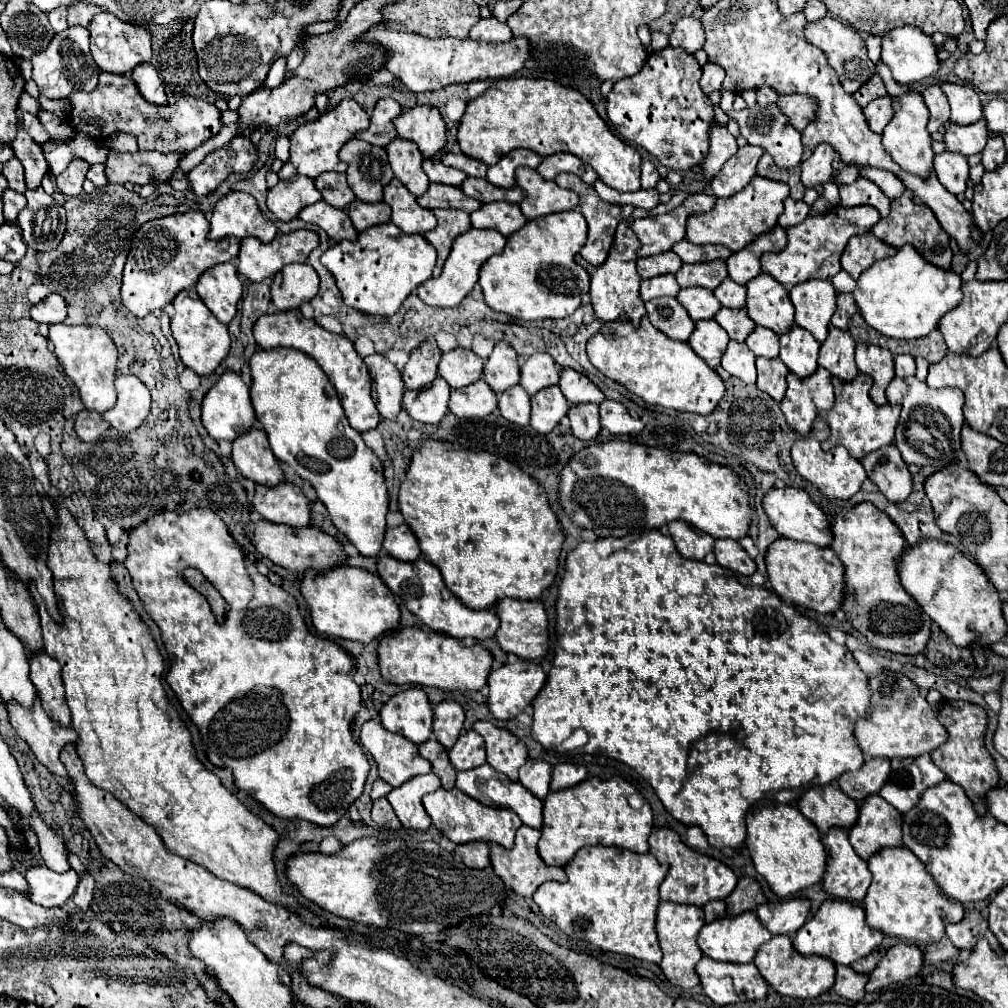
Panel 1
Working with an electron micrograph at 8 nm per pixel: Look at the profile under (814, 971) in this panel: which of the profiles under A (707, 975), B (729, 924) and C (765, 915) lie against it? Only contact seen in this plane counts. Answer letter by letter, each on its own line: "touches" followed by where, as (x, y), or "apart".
A: touches (761, 974)
B: touches (760, 946)
C: touches (783, 934)

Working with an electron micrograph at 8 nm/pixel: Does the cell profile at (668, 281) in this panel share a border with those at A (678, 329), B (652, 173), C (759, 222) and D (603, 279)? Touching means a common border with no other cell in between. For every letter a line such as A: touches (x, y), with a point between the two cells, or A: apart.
A: touches (660, 296)
B: apart
C: apart
D: touches (639, 292)

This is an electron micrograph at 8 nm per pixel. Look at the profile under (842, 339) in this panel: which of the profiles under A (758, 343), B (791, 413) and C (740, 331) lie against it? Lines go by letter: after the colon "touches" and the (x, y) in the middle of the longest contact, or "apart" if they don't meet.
A: apart
B: touches (826, 369)
C: apart

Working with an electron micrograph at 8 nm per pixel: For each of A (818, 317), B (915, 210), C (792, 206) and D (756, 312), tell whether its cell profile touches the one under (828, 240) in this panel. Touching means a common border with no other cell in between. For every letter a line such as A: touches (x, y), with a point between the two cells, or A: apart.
A: touches (810, 280)
B: touches (874, 224)
C: touches (798, 222)
D: touches (775, 279)

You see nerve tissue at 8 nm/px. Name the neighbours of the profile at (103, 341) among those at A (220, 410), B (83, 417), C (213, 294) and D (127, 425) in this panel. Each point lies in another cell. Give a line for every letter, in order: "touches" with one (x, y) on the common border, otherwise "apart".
A: apart
B: touches (93, 410)
C: apart
D: touches (116, 395)

